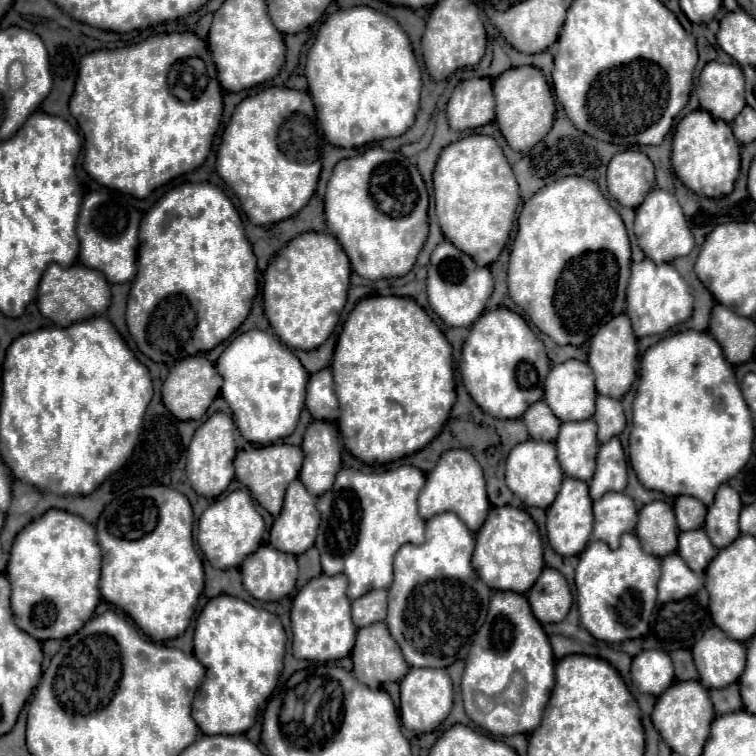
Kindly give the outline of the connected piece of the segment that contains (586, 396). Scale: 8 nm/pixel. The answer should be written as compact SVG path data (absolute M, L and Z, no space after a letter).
M580 360L554 366L544 384L544 400L560 422L592 418L596 388L590 366Z

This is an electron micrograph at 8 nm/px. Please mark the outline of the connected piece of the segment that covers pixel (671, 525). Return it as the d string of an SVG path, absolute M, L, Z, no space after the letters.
M654 500L638 512L636 536L642 548L652 556L668 556L678 546L678 526L672 508L666 502Z

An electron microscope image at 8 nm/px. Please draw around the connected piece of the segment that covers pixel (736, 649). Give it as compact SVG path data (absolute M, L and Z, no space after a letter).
M710 626L692 646L700 682L706 688L724 688L736 682L744 670L746 648L728 638L718 626Z

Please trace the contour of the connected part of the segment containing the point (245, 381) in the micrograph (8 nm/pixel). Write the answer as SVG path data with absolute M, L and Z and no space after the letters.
M264 330L238 334L220 354L216 370L224 378L222 398L232 408L234 422L251 446L272 444L294 432L304 408L308 372L292 350L280 344L276 334Z

